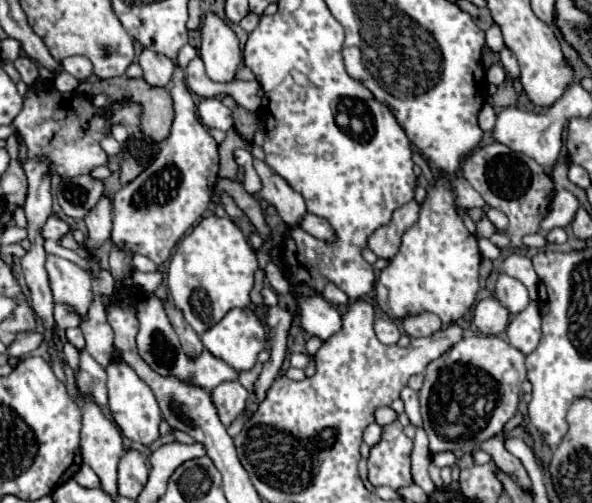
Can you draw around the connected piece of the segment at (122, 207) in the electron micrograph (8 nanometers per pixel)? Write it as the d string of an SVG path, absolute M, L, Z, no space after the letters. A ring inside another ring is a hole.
M182 67L174 69L170 95L176 111L170 137L164 139L154 163L112 197L112 243L126 253L146 255L156 265L170 257L178 239L208 209L218 179L218 143L196 117L196 105L186 91Z

